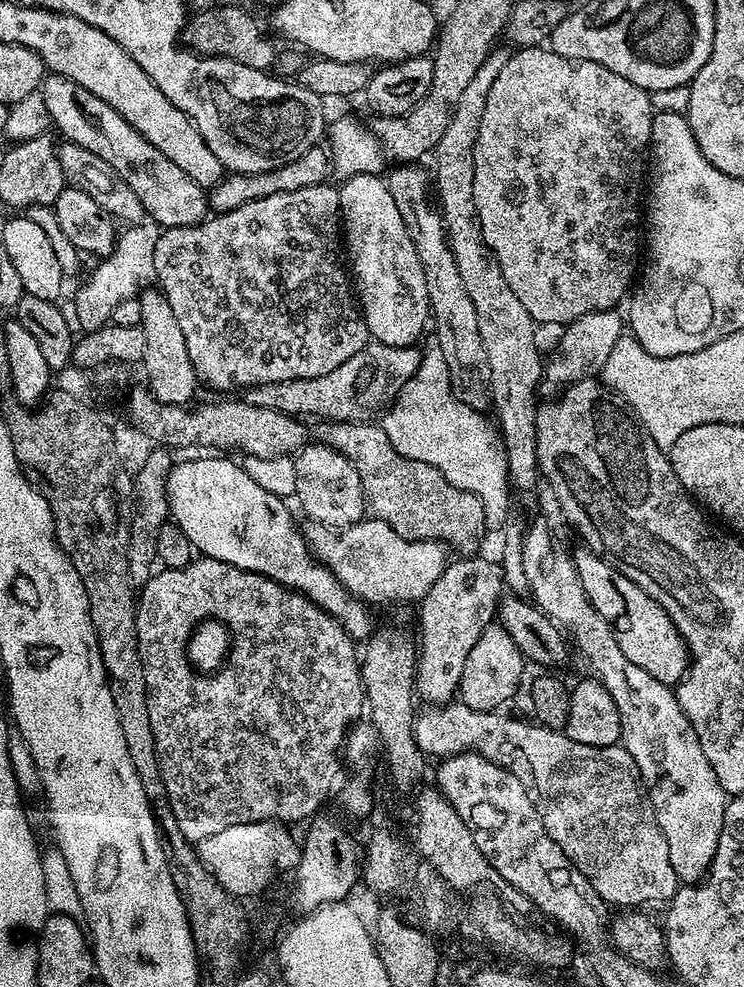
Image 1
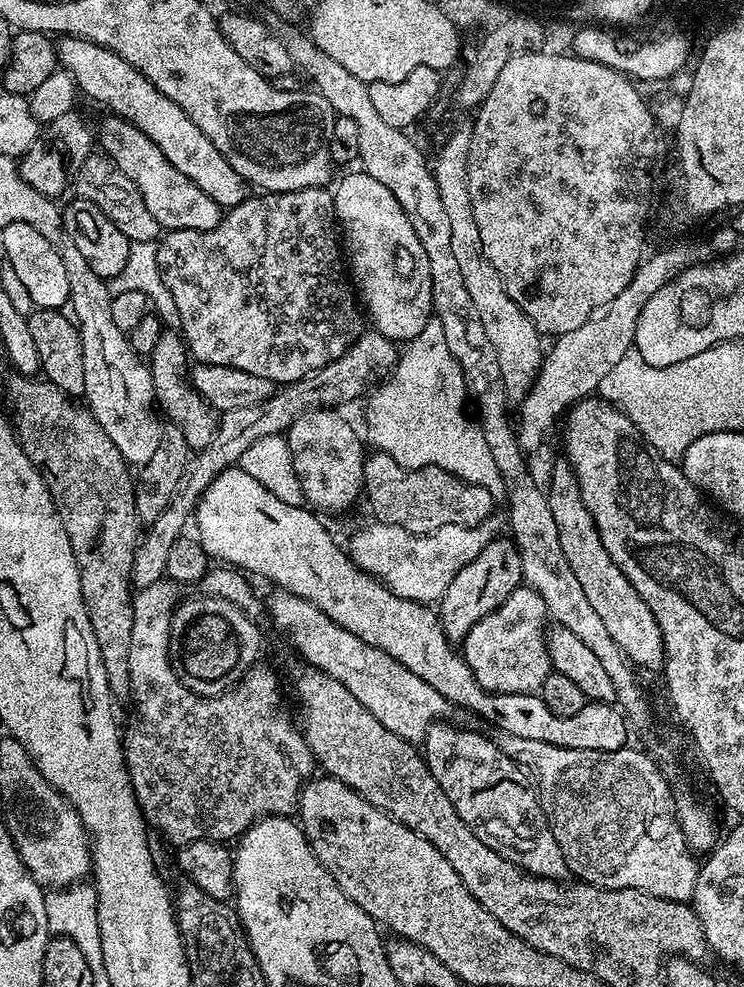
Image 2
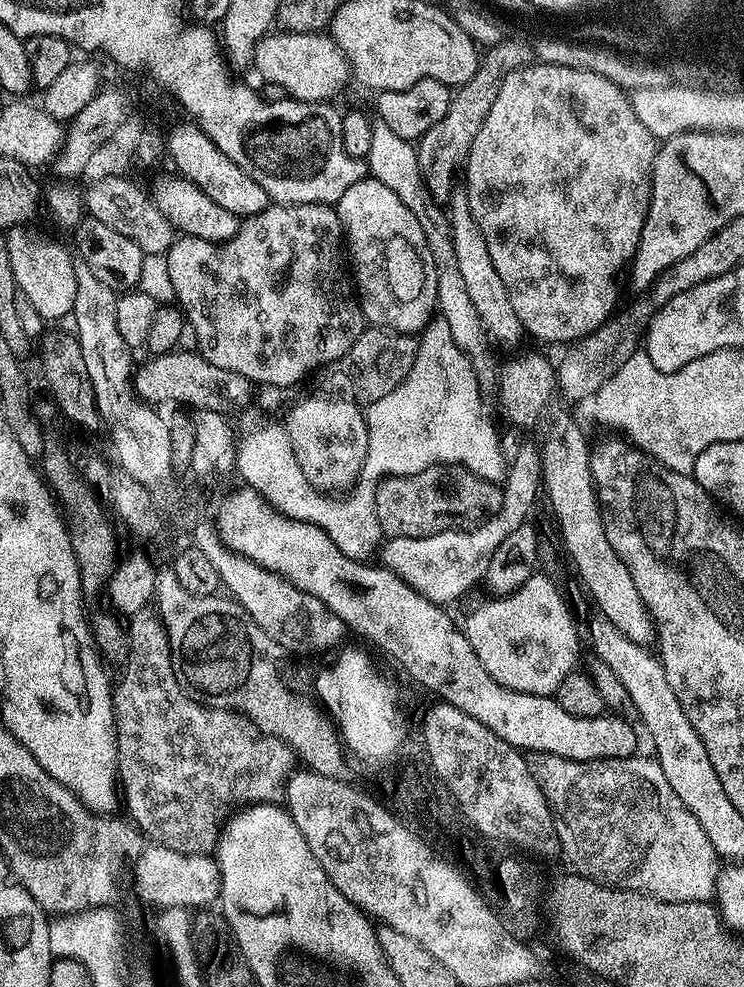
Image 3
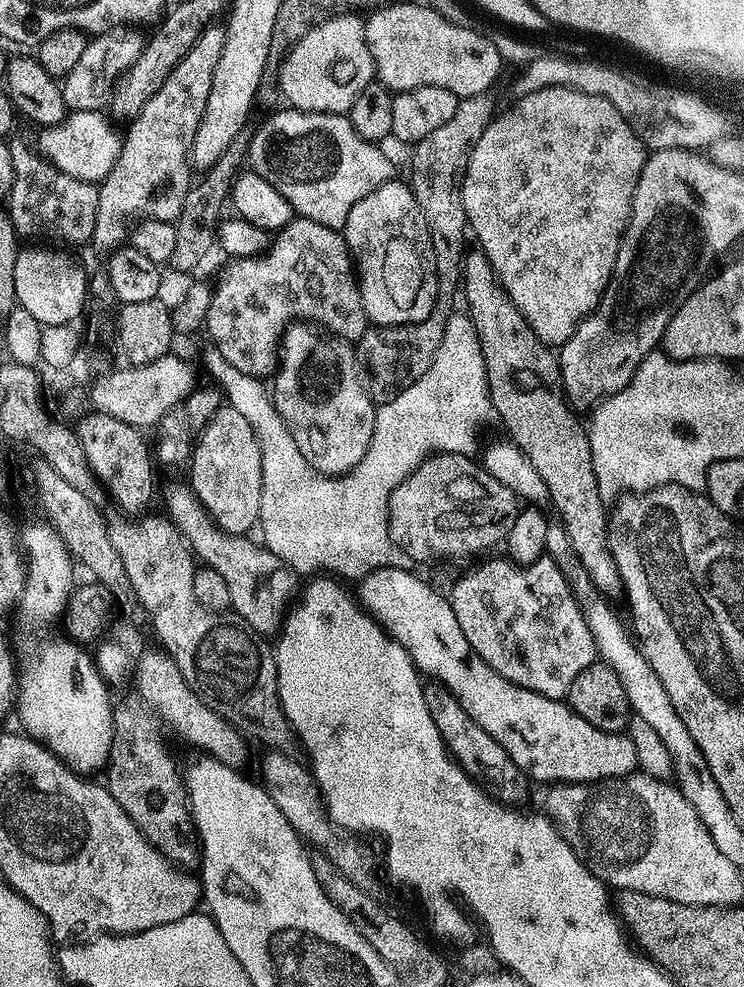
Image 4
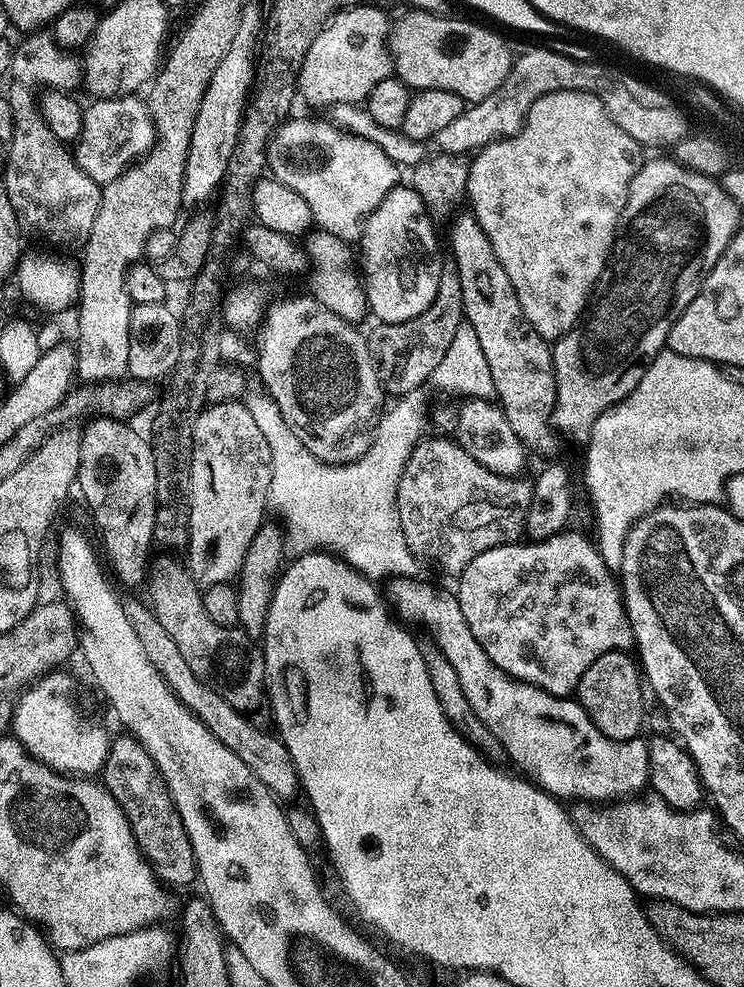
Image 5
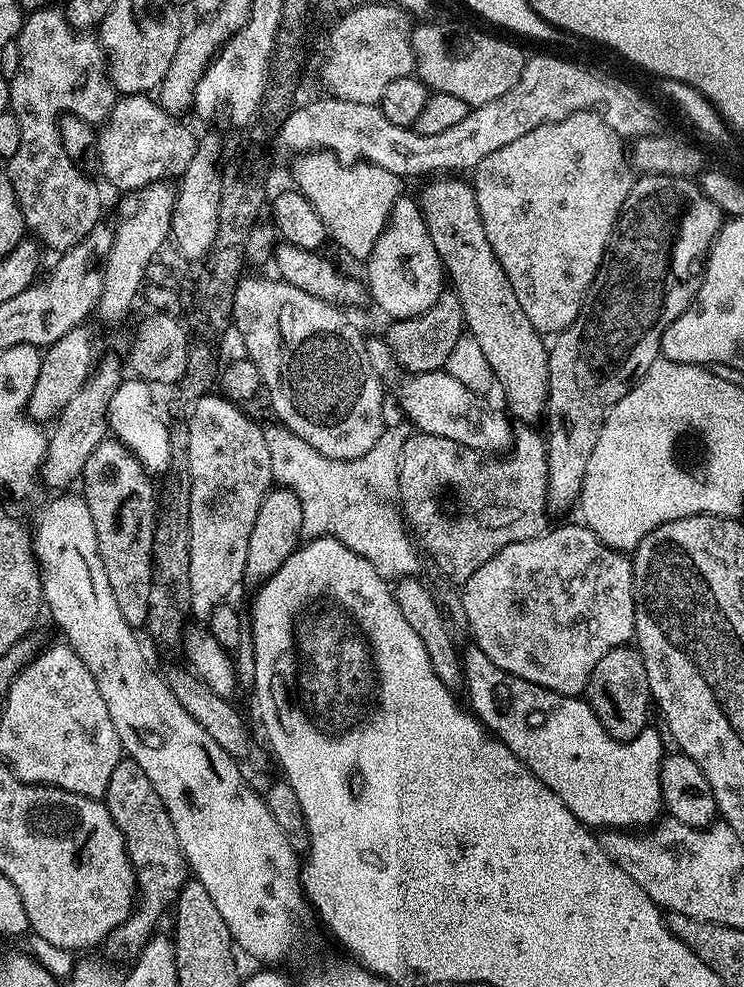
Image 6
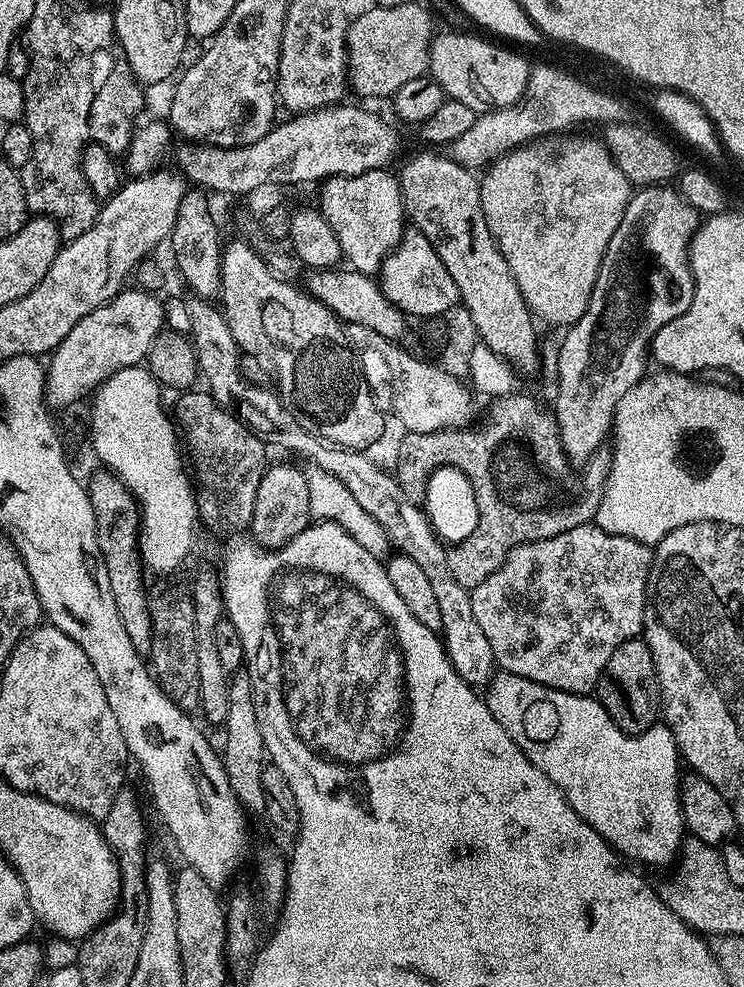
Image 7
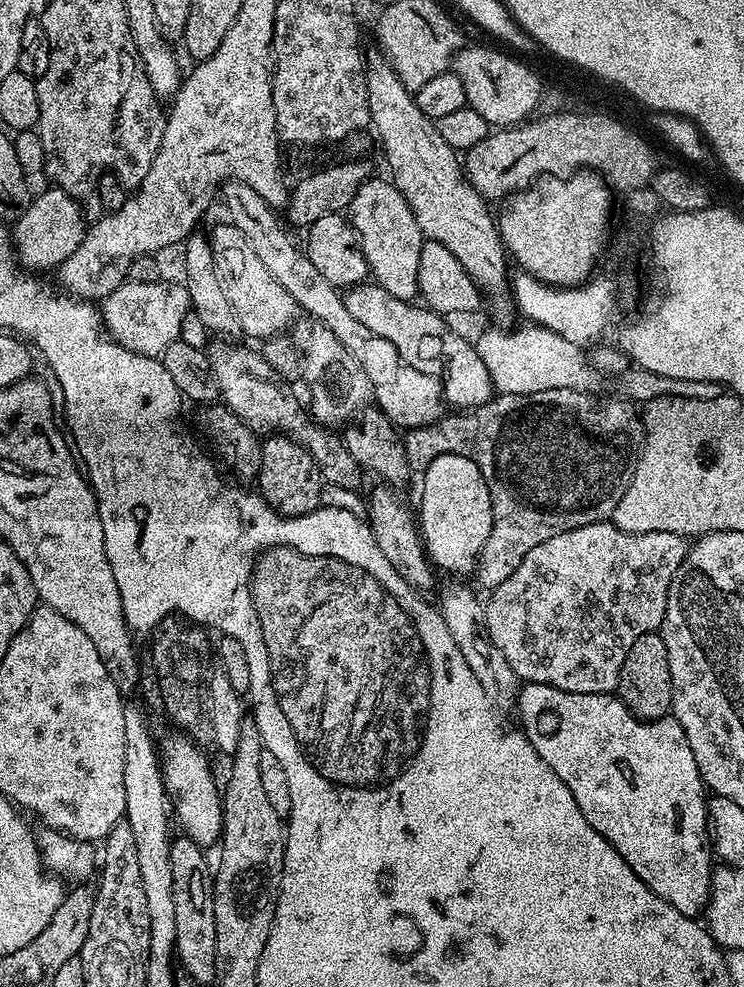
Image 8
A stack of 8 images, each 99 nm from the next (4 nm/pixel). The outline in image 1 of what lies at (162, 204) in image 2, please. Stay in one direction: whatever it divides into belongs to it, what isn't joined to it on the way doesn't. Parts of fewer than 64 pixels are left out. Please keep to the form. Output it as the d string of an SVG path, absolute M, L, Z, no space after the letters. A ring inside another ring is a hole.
M55 74L45 79L42 91L52 123L57 129L60 127L63 139L93 151L108 162L141 200L149 221L160 225L161 229L190 228L209 215L205 189L194 182L190 174L174 166L162 150L154 150L154 146L150 146L118 110L102 102L102 98L90 94L90 90L78 86L70 78Z

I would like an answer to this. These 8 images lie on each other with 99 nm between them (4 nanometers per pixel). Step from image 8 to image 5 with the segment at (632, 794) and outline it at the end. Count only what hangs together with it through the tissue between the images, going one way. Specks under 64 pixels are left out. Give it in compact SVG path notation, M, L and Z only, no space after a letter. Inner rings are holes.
M396 578L389 583L392 585L388 588L387 599L395 615L405 625L421 624L432 635L429 636L431 643L444 655L446 662L450 662L454 674L458 674L458 683L462 686L462 694L466 694L466 702L470 702L470 710L474 710L482 726L486 726L486 730L490 730L490 734L498 738L504 748L504 756L512 759L531 783L543 788L549 796L563 798L568 802L606 802L639 793L643 789L640 787L648 784L648 746L643 739L606 738L606 734L602 734L598 726L590 722L586 710L582 710L582 706L576 703L575 699L551 696L538 686L527 684L524 680L516 680L506 674L489 658L486 650L478 646L474 634L470 634L470 626L466 626L466 618L462 618L460 601L455 595L448 593L447 596L446 593L439 592L434 585L423 584L422 581L420 578Z

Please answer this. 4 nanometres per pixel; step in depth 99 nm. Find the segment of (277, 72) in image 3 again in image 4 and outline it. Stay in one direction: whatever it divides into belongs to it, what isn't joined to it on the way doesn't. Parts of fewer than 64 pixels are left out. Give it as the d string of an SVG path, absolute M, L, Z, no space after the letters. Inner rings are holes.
M349 14L347 16L336 16L332 20L322 22L318 26L314 26L310 29L297 44L292 45L292 47L288 49L286 55L279 61L279 64L281 63L280 92L289 100L287 103L291 105L291 107L297 108L300 112L335 112L337 114L347 114L350 110L350 106L354 106L354 98L358 98L358 94L362 94L362 90L366 90L366 86L373 83L374 69L372 66L372 55L368 49L368 40L364 37L365 21L363 19L359 20L360 18L359 15Z

